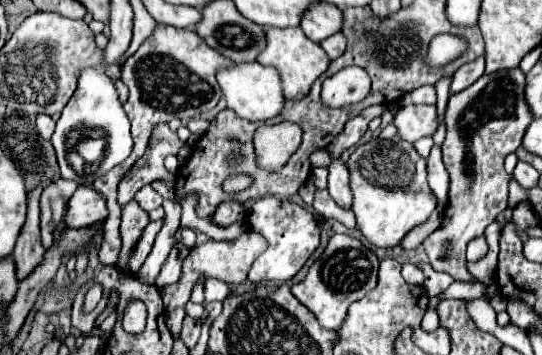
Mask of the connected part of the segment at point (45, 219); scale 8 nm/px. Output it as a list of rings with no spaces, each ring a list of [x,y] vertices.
[[[60,178],[58,182],[52,182],[48,188],[44,188],[40,198],[40,228],[42,228],[42,244],[52,246],[54,230],[58,228],[62,216],[64,216],[64,202],[74,194],[78,188],[78,182],[70,182]]]

